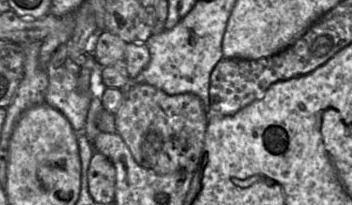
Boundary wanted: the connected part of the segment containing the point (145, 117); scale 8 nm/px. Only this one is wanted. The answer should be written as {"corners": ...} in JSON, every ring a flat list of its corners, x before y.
{"corners":[[145,83,125,92,115,114,116,132,123,138,136,162,143,165,143,143,146,144,144,162,154,163,162,175,179,170,195,172,202,158,208,124,208,111,201,99,193,93,168,95]]}

